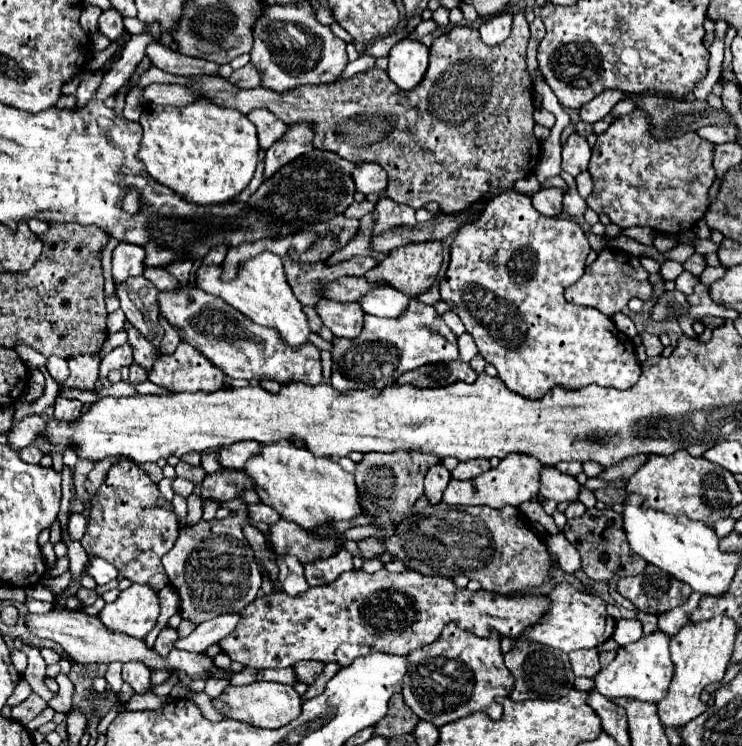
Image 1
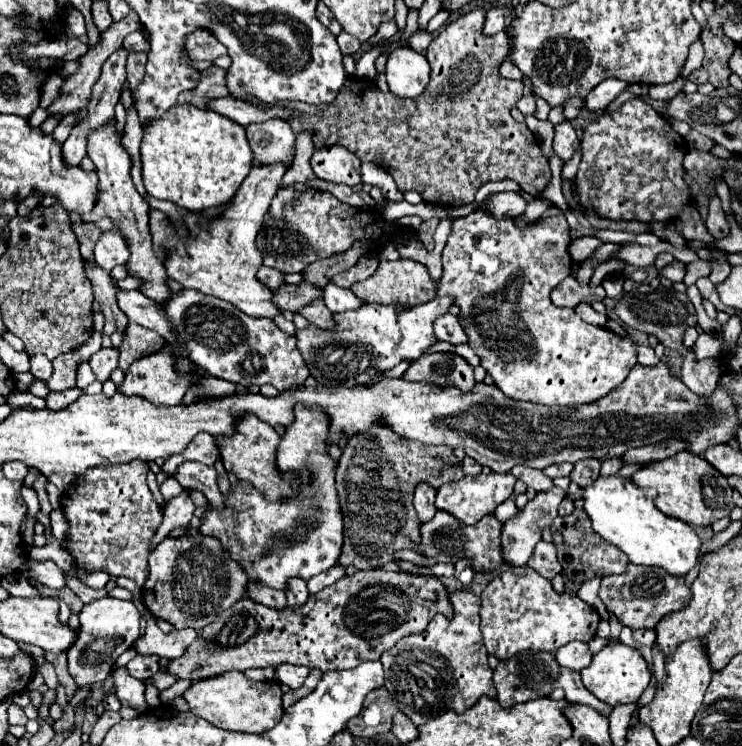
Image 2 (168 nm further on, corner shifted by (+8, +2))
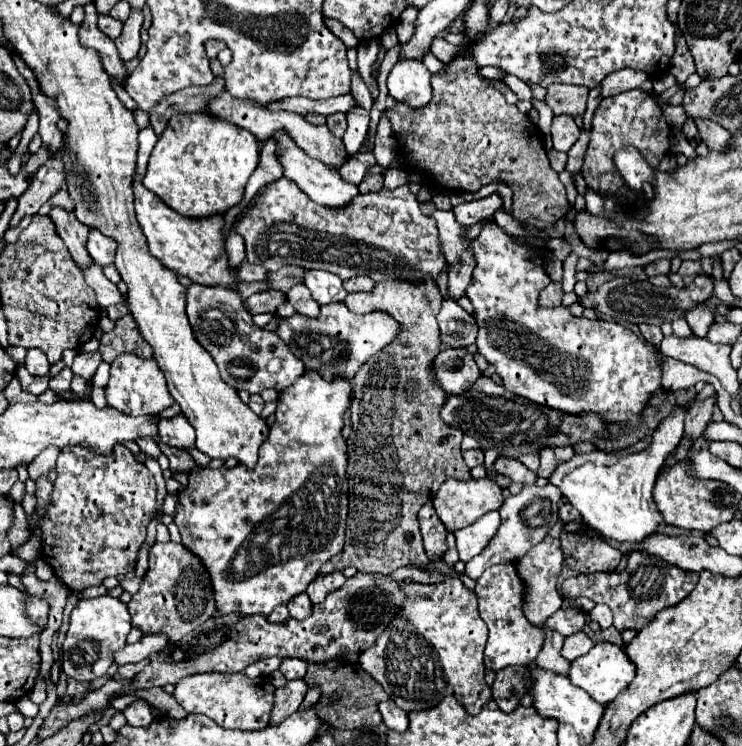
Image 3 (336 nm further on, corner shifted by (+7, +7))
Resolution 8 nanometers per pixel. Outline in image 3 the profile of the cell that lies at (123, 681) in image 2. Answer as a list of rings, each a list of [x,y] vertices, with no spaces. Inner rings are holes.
[[[147,700],[131,702],[123,712],[125,712],[127,724],[131,724],[131,726],[147,726],[155,716],[155,712]]]

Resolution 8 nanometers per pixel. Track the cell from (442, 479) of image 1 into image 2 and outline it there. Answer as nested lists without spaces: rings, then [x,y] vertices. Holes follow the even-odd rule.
[[[418,485],[416,493],[414,493],[414,509],[418,513],[418,519],[422,523],[430,521],[436,515],[436,507],[434,507],[434,489],[430,485]]]

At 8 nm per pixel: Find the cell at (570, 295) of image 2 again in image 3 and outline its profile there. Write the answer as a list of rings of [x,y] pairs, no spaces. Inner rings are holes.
[[[551,282],[539,296],[541,306],[559,306],[563,300],[563,288],[561,282]]]

